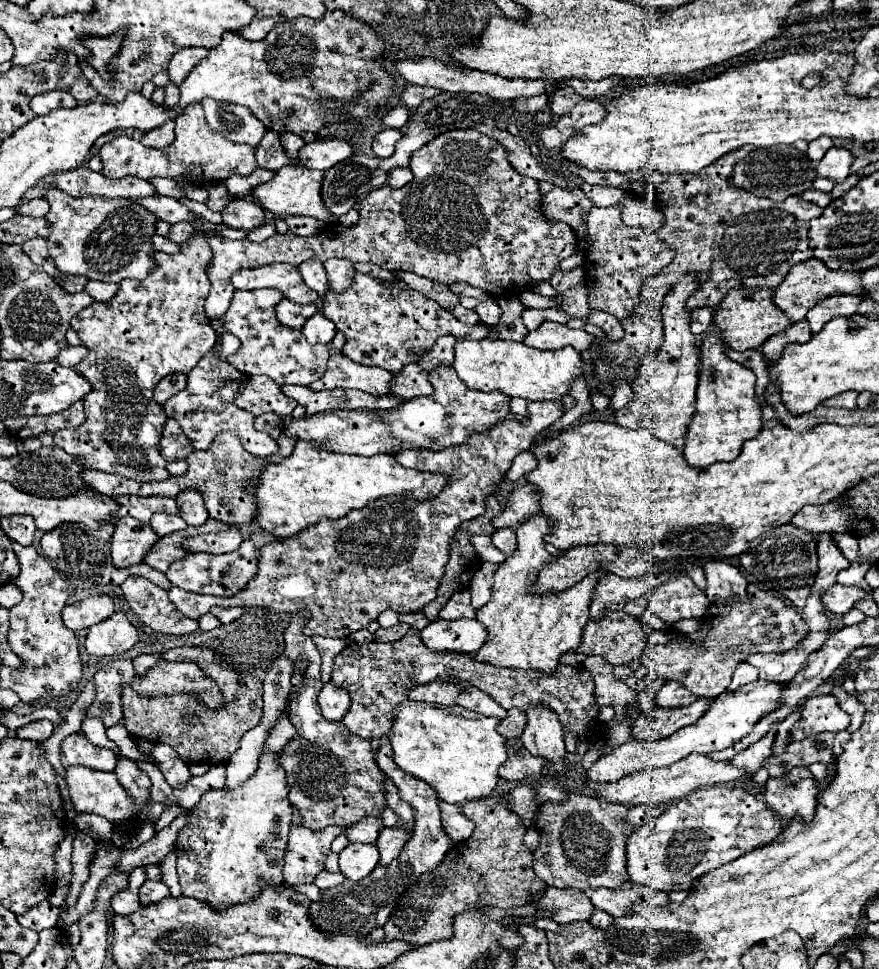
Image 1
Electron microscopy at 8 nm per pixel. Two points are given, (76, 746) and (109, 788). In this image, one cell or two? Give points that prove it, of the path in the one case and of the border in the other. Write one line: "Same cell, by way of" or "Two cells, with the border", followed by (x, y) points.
Two cells, with the border (65, 766), (88, 766), (89, 768), (95, 770), (102, 770), (105, 772), (115, 771)

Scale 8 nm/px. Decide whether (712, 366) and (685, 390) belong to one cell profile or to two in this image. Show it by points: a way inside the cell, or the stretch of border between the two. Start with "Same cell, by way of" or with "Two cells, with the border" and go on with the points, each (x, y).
Two cells, with the border (683, 453), (686, 433), (696, 412), (696, 389), (702, 366), (700, 347)

